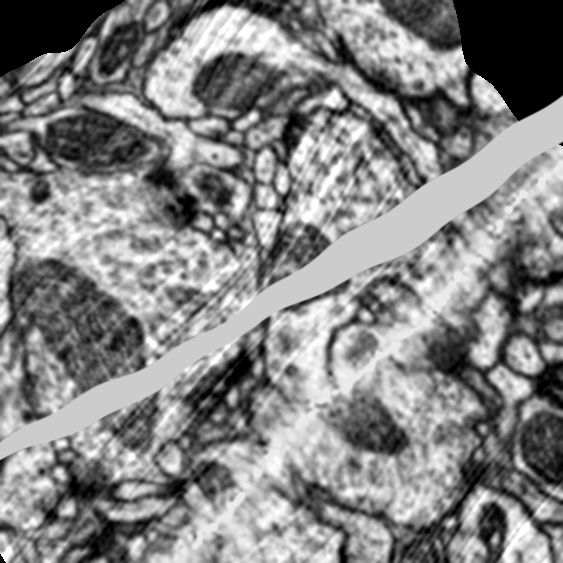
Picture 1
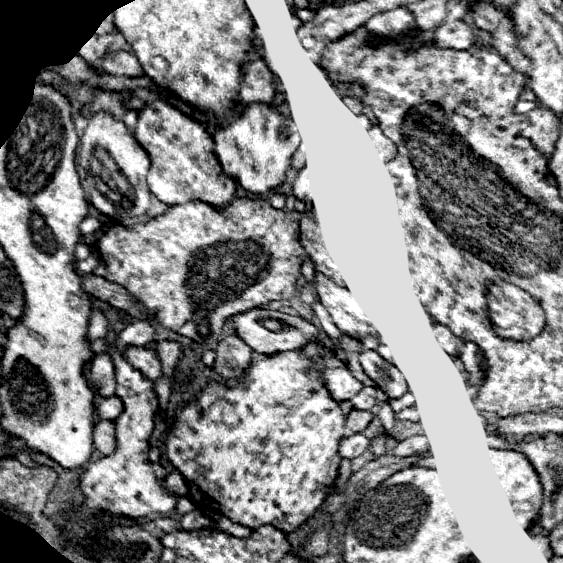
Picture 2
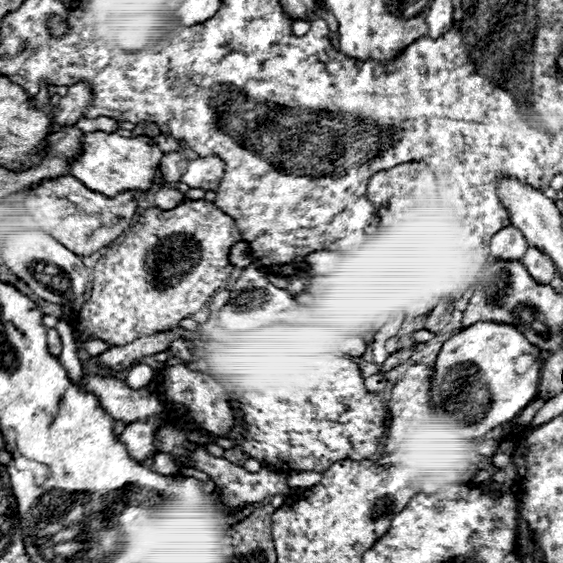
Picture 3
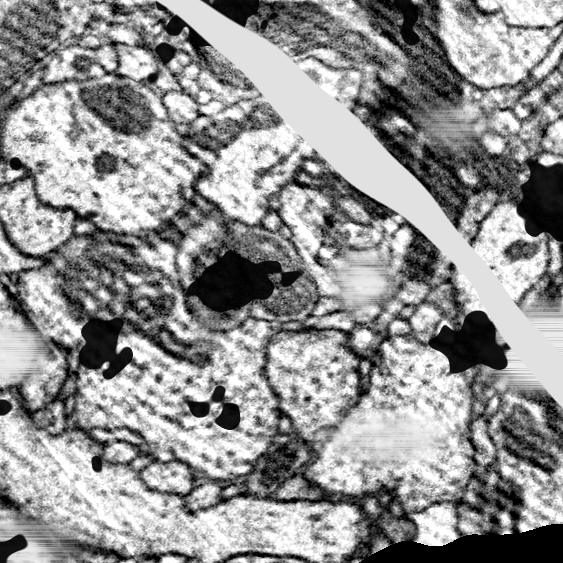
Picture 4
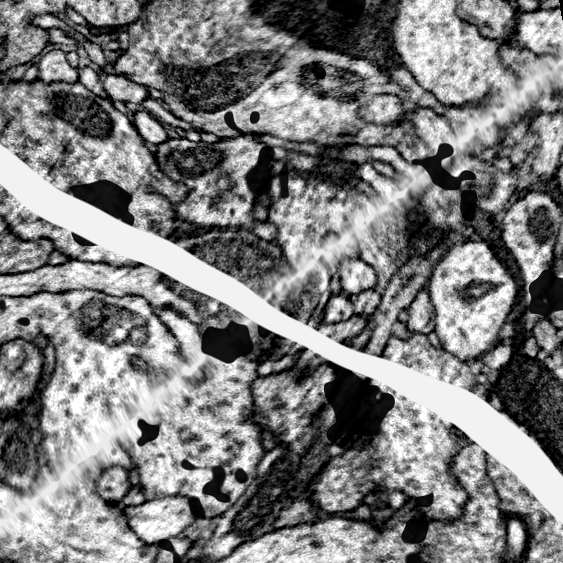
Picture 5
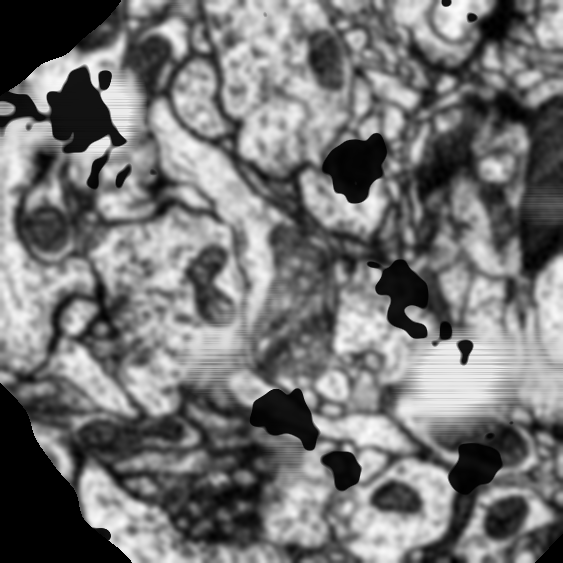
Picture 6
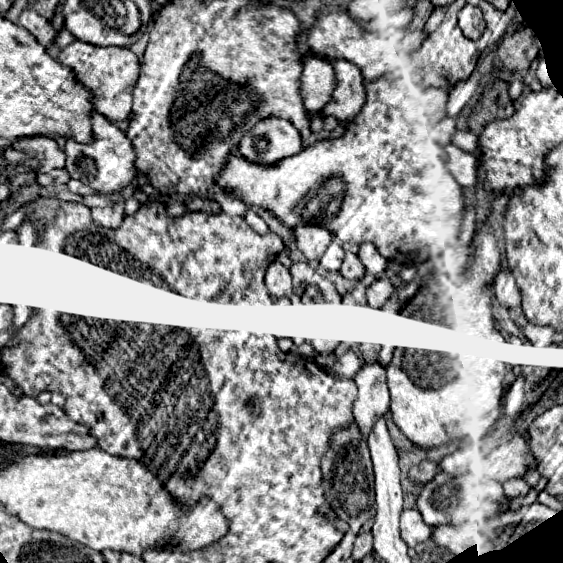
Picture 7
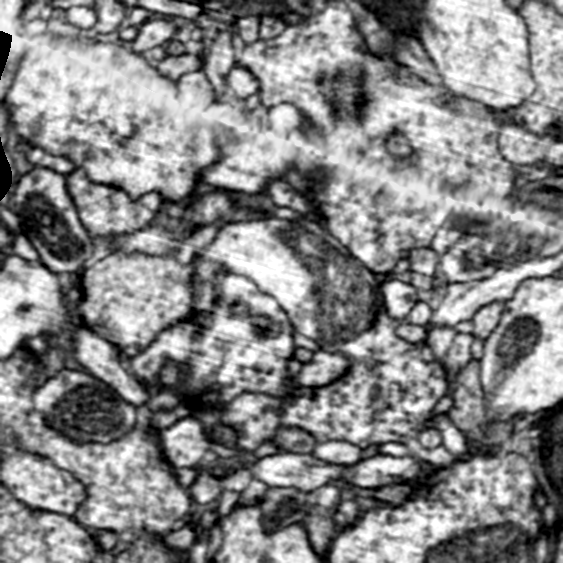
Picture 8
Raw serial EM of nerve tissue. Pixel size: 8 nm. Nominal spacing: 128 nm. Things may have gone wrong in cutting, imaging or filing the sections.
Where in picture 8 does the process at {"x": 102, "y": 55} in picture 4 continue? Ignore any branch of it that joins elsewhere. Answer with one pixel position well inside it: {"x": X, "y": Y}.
{"x": 195, "y": 89}

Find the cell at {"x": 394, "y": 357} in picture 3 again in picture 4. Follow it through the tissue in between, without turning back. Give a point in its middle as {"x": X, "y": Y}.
{"x": 324, "y": 306}

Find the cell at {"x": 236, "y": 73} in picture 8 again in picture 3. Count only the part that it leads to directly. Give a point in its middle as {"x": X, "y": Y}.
{"x": 207, "y": 173}

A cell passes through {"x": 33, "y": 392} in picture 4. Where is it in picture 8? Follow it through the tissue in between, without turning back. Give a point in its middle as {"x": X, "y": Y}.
{"x": 127, "y": 298}

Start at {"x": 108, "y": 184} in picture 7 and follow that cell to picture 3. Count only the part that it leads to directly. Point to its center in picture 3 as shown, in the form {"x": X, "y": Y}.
{"x": 111, "y": 163}

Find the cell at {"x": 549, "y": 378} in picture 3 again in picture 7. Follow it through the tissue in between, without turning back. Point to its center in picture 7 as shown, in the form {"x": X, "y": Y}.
{"x": 514, "y": 458}

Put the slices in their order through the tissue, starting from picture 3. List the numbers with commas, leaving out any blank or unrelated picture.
3, 2, 7, 1, 8, 6, 5, 4

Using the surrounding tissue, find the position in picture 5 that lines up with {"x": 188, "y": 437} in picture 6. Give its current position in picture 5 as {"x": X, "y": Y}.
{"x": 296, "y": 453}

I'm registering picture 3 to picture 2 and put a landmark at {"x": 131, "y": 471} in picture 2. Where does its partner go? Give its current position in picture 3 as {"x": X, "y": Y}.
{"x": 218, "y": 490}

